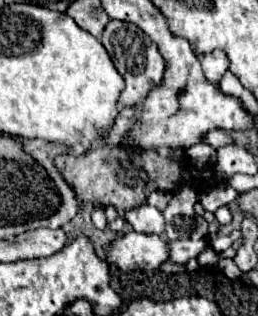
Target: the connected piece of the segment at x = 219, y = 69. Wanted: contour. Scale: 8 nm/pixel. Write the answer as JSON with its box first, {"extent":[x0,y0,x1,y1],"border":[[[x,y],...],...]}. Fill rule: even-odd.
{"extent":[202,49,228,83],"border":[[[216,49],[208,55],[202,57],[202,71],[204,71],[204,77],[210,81],[210,83],[218,83],[222,79],[222,75],[228,71],[228,57],[222,49]]]}

